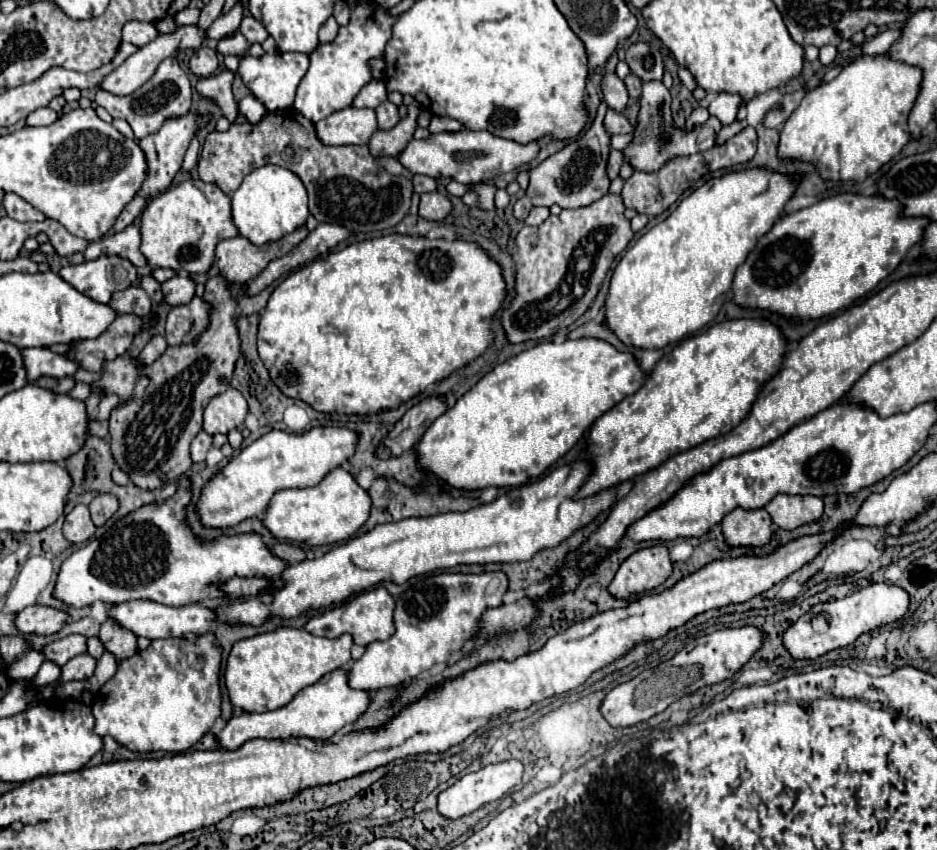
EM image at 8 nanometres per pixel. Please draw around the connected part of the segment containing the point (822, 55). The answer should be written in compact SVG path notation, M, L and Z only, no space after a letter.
M823 46L819 50L819 62L823 66L831 66L835 62L835 58L837 58L837 48L835 46Z

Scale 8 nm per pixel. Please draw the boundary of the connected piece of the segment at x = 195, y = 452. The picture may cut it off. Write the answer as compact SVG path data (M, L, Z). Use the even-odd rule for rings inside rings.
M199 432L199 434L195 436L195 440L191 442L191 460L193 460L195 464L205 462L205 456L207 456L209 448L211 448L211 436L205 434L205 432Z

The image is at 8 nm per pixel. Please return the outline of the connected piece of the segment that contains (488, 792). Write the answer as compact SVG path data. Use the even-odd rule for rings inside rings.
M505 760L505 762L499 762L499 764L489 764L489 766L483 766L481 770L477 772L471 772L471 774L465 774L463 778L459 778L453 786L445 788L441 794L439 794L439 800L437 800L437 812L443 816L443 818L461 818L461 816L467 816L471 812L475 812L477 808L481 808L483 804L487 802L495 802L499 798L503 798L511 788L519 786L521 784L521 774L523 774L523 764L519 760Z

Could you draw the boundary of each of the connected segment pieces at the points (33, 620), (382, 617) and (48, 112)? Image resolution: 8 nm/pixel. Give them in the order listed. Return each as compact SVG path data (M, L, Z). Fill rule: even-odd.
M27 606L15 616L15 626L21 634L37 634L37 636L49 636L61 630L65 624L67 614L49 606Z
M381 586L381 588L367 590L363 594L357 594L355 598L347 600L345 604L331 608L331 610L319 614L319 616L313 616L305 624L305 630L311 632L313 636L323 636L323 638L337 638L337 636L347 632L347 634L353 636L355 644L367 646L367 644L377 642L377 640L387 640L395 632L393 608L395 608L395 602L393 602L391 594Z
M37 108L33 114L27 116L27 126L49 126L57 120L57 112L51 108Z

